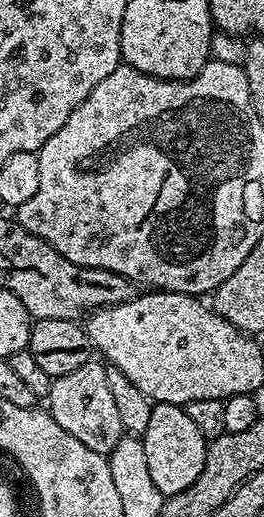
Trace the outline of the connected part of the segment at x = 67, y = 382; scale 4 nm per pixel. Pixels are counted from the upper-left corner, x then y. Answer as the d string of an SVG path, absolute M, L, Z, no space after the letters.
M101 361L85 362L76 372L68 372L68 376L53 379L48 395L48 412L68 432L68 436L76 436L84 448L97 454L109 455L119 439L124 436L120 424L120 411L112 400L112 388L108 388L107 367Z

